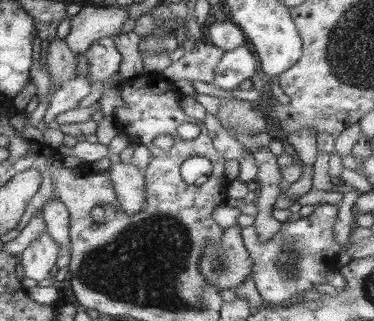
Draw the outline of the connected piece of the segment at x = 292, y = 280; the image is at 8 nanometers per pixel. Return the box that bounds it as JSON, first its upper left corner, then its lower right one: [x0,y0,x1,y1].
[241,204,341,305]

